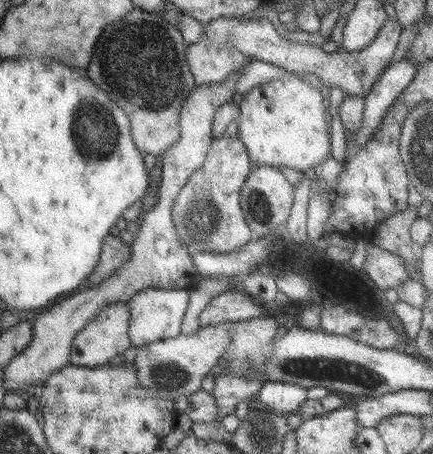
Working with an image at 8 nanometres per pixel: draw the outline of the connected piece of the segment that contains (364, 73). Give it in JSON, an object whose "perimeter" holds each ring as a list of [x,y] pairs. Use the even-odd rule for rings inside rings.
{"perimeter":[[[219,17],[209,23],[203,23],[203,35],[200,41],[219,45],[233,44],[245,56],[251,56],[252,60],[271,63],[271,66],[275,65],[285,72],[293,72],[297,75],[311,74],[319,79],[321,85],[327,85],[328,88],[337,87],[346,96],[365,97],[373,90],[375,83],[390,65],[402,31],[403,27],[399,21],[388,20],[367,48],[359,52],[336,50],[327,53],[313,43],[299,44],[281,37],[268,18],[243,21],[241,18]]]}

